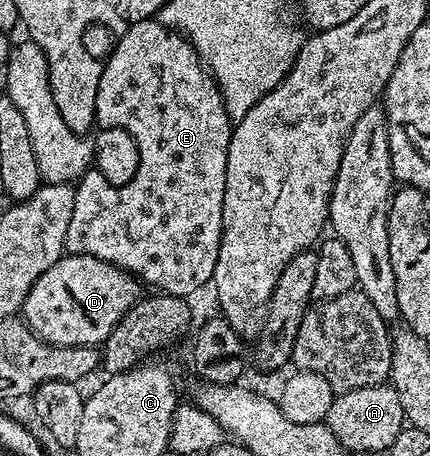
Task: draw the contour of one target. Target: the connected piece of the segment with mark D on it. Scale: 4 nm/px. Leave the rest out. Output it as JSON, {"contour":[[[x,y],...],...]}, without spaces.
{"contour":[[[67,254],[40,276],[33,288],[29,288],[21,317],[38,338],[51,346],[98,347],[109,332],[113,332],[117,320],[139,301],[139,289],[139,279],[112,262],[84,254]]]}

